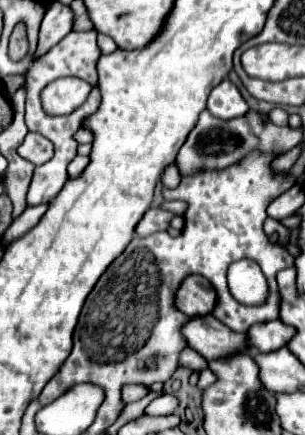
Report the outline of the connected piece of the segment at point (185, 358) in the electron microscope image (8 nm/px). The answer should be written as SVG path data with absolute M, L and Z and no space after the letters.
M184 348L184 350L182 350L182 354L180 354L180 364L188 366L188 368L192 368L192 370L204 370L204 368L208 368L206 358L202 358L202 356L200 356L196 350L192 350L192 348Z

